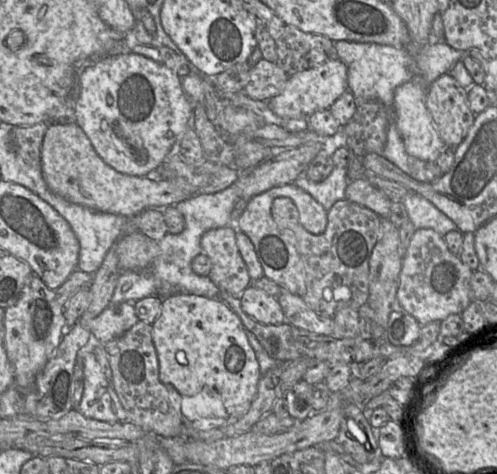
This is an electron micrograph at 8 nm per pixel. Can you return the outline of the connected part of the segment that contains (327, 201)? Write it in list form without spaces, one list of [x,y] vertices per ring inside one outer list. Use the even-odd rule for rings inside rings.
[[[335,167],[331,174],[321,182],[314,182],[301,175],[294,181],[299,188],[309,193],[318,201],[326,211],[339,200],[345,198],[345,190],[348,184],[347,168]]]

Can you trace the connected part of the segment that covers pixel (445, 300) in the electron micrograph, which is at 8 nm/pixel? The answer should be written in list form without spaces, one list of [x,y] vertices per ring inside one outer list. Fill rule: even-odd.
[[[417,229],[402,260],[397,290],[400,308],[412,315],[422,326],[433,321],[442,321],[451,314],[461,314],[473,301],[470,278],[473,271],[448,249],[443,236],[432,229]]]

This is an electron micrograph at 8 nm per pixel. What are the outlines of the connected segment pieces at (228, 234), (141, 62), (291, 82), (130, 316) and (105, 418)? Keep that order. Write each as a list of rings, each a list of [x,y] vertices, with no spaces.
[[[227,225],[206,231],[201,248],[212,262],[210,280],[220,291],[240,298],[252,280],[236,244],[236,229]]]
[[[131,52],[100,58],[82,68],[77,75],[75,104],[76,124],[84,131],[99,157],[114,170],[132,176],[152,176],[164,159],[176,149],[180,138],[193,124],[192,104],[181,85],[181,78],[163,63],[149,60]]]
[[[336,57],[312,69],[290,75],[283,91],[268,100],[268,106],[275,119],[307,118],[314,112],[329,109],[348,90],[347,66]]]
[[[130,301],[117,304],[109,303],[91,320],[89,324],[90,337],[93,336],[104,345],[129,330],[138,320]]]
[[[93,353],[84,355],[83,368],[85,360],[83,394],[78,411],[85,417],[103,422],[125,421],[126,412]]]

